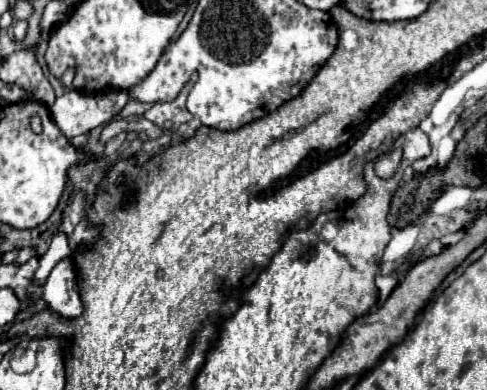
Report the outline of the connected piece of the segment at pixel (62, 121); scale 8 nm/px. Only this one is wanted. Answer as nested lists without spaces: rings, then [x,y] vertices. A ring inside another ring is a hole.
[[[66,90],[50,106],[50,116],[58,130],[66,136],[88,134],[92,128],[98,128],[112,120],[116,112],[128,102],[128,92],[124,90],[106,90],[98,94],[84,94],[78,90]]]

